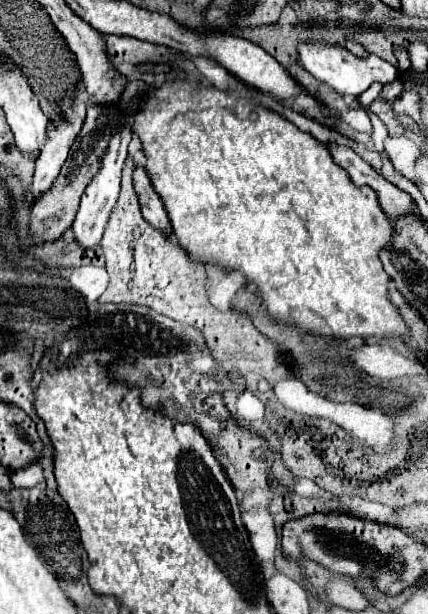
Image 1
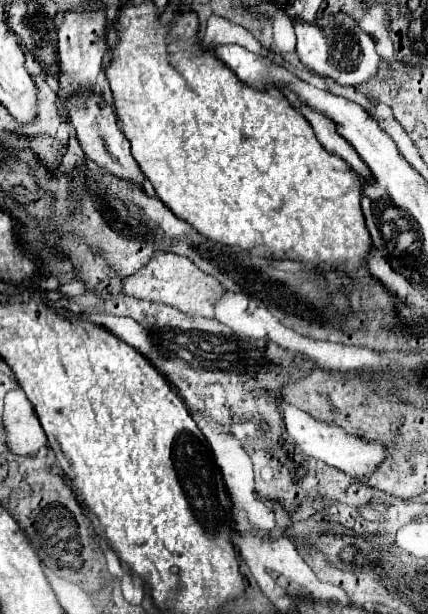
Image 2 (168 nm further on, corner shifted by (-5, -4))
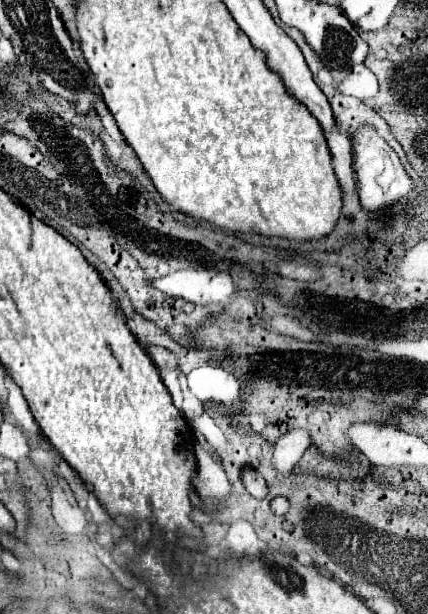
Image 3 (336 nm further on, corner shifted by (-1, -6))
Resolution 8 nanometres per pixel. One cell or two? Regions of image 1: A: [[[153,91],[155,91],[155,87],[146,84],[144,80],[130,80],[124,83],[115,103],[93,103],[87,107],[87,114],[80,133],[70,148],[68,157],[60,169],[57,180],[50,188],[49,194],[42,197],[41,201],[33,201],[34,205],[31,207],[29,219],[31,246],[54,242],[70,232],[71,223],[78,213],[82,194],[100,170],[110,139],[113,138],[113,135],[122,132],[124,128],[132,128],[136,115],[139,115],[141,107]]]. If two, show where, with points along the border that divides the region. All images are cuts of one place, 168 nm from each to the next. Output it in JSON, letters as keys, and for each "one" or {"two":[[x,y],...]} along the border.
{"A":"one"}

